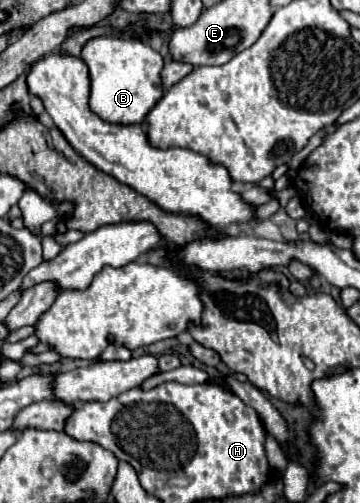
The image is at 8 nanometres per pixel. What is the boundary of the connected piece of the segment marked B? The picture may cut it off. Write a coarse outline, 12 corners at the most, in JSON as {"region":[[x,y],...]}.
{"region":[[95,37],[81,59],[91,111],[145,123],[163,57],[141,39]]}

